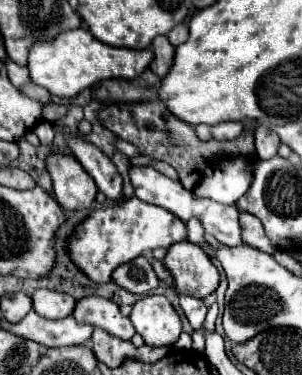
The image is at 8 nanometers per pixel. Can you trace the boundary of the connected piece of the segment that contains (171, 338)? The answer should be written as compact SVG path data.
M143 296L133 304L131 322L149 346L173 346L181 334L181 320L165 296Z

